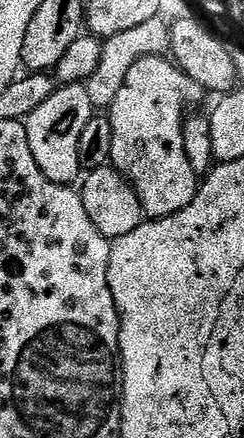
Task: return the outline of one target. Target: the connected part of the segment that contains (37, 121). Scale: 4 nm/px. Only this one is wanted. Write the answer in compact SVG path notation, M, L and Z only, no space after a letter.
M67 83L59 86L24 121L28 133L28 149L32 149L32 157L36 157L36 165L40 165L40 173L53 183L73 184L79 178L80 165L80 133L84 133L84 125L95 118L96 108L88 98L88 89L84 83Z

